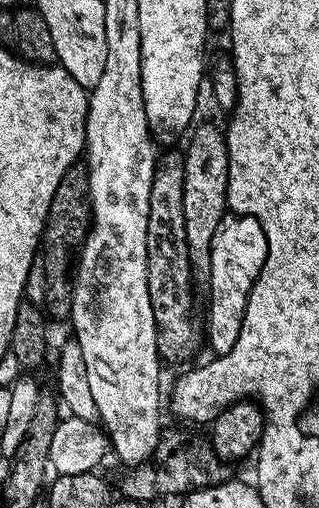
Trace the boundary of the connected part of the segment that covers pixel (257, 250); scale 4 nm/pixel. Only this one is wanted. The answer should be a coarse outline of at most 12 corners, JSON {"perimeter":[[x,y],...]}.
{"perimeter":[[227,213],[210,252],[206,346],[234,348],[268,241]]}

